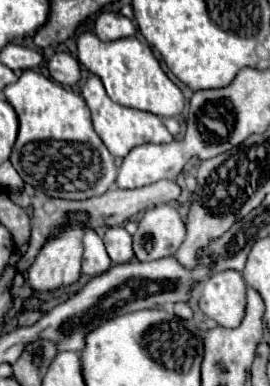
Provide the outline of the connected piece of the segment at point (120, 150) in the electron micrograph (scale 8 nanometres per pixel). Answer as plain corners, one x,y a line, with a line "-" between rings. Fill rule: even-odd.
90,75
86,85
82,87
82,97
86,101
86,105
92,111
92,123
96,133
100,135
100,139
104,141
104,145
108,147
108,151
114,157
126,157
126,153
136,147
136,145
144,145
144,143
172,143
174,137
168,133
168,129
164,127
162,119
146,113
146,111
138,111
138,109
130,109
130,107
122,107
118,103
114,103
102,85
102,79
96,75

